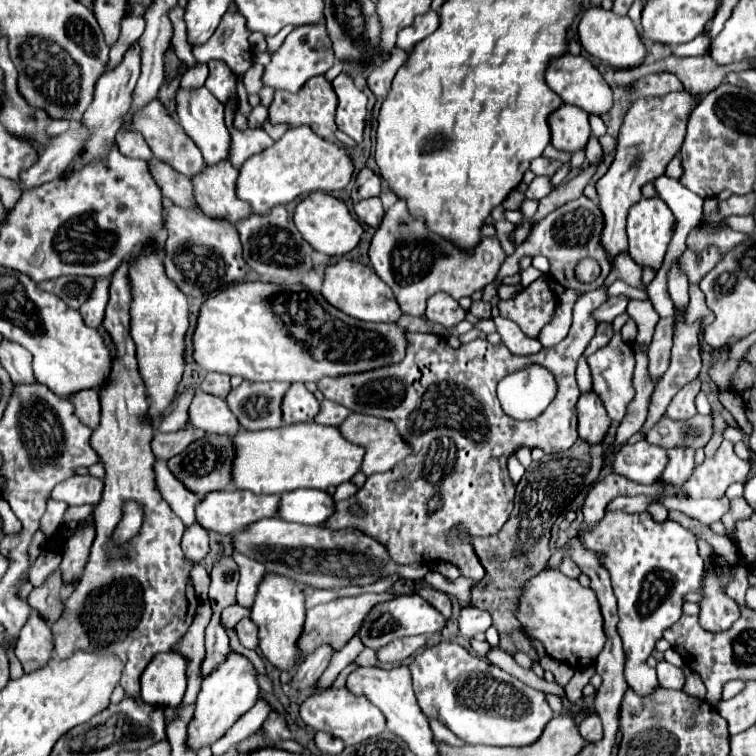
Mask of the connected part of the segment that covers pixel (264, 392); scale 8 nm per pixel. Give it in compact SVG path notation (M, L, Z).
M248 382L234 388L226 402L246 430L278 428L282 424L282 398L288 382Z

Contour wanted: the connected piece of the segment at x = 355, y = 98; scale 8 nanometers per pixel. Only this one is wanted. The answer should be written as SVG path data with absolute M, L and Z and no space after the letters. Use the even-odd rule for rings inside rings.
M342 72L332 80L332 88L338 96L336 126L356 142L362 142L364 122L366 122L366 94L358 90L352 78Z

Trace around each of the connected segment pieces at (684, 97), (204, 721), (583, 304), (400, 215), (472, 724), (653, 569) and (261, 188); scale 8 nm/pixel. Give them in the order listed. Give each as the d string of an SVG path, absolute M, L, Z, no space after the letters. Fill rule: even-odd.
M686 90L666 94L664 98L640 98L632 104L628 114L624 116L616 156L608 172L596 182L598 190L598 206L604 214L604 230L600 234L600 244L604 246L610 264L622 252L628 252L628 238L626 238L626 218L632 204L642 200L642 186L654 182L666 172L668 162L680 150L686 120L690 110L698 104L696 96L690 96Z
M230 652L226 662L220 664L204 682L202 688L198 692L198 700L196 700L196 708L194 708L194 716L192 722L188 724L188 738L186 738L186 746L192 752L198 752L200 748L212 746L216 740L220 740L226 730L232 728L232 724L244 714L248 712L256 700L258 700L258 682L256 682L256 670L252 666L252 662L236 652Z
M592 290L586 292L574 306L574 322L568 332L568 336L552 348L542 348L538 354L532 356L514 356L508 352L504 344L492 346L486 338L476 338L468 344L462 344L460 348L448 346L446 338L434 336L434 334L420 334L420 332L406 332L408 350L404 356L404 362L396 366L382 366L380 370L366 370L364 374L346 374L342 378L322 378L318 382L318 388L322 394L342 406L348 406L352 412L360 414L372 414L378 418L392 420L402 438L412 446L410 462L404 460L396 468L384 472L384 474L372 474L368 476L366 484L352 496L352 500L336 502L336 512L330 520L326 520L322 526L340 530L340 528L358 528L366 532L368 536L376 538L378 542L388 546L390 558L396 564L416 564L416 562L438 562L446 560L462 568L462 576L470 578L474 582L482 580L486 576L486 570L482 568L474 548L470 542L466 542L464 534L470 536L490 536L498 534L504 522L508 520L512 512L514 502L514 482L508 476L506 460L512 452L516 452L522 446L530 448L542 448L546 454L556 454L568 450L576 438L576 400L580 396L574 370L576 362L586 350L588 342L592 340L596 332L596 322L592 320L592 310L596 310L606 300L606 290ZM528 364L540 364L546 370L552 372L556 378L556 398L550 402L548 410L540 414L534 420L514 420L504 414L500 408L500 402L496 398L496 386L500 378L528 366ZM352 506L358 506L364 510L364 516L356 516L350 512ZM458 528L462 532L462 538L452 538L452 530Z
M400 198L386 212L370 244L372 268L392 288L402 312L418 318L424 314L424 302L440 290L450 294L454 300L482 290L496 278L504 258L506 252L496 236L482 238L472 250L460 250L454 242L448 242L448 238L432 234L424 226L424 218L412 216Z
M454 642L426 648L408 668L422 712L434 716L436 710L436 718L466 744L528 746L540 738L544 726L554 716L544 692L528 688L524 682Z
M606 510L604 518L596 526L578 528L578 540L584 544L586 550L592 550L598 554L600 564L612 576L612 588L614 588L614 596L618 598L618 616L620 616L618 634L622 638L626 656L624 667L626 682L640 696L650 696L652 690L658 686L658 678L656 678L656 670L648 668L644 660L652 654L664 630L668 630L682 616L684 594L698 592L702 584L704 560L700 558L700 552L696 548L696 538L692 532L688 532L674 520L666 520L664 524L658 524L652 520L650 514L626 514L620 510Z
M298 126L290 128L270 150L244 162L236 182L236 196L252 206L252 214L268 214L274 206L284 206L302 194L342 190L350 182L352 172L354 166L344 148L322 140L308 126Z

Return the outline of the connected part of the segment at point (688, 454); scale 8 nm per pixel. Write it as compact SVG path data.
M674 446L668 448L668 466L662 474L662 478L670 484L674 484L676 488L680 488L688 476L692 474L694 468L694 450L692 448L684 448L684 446Z

